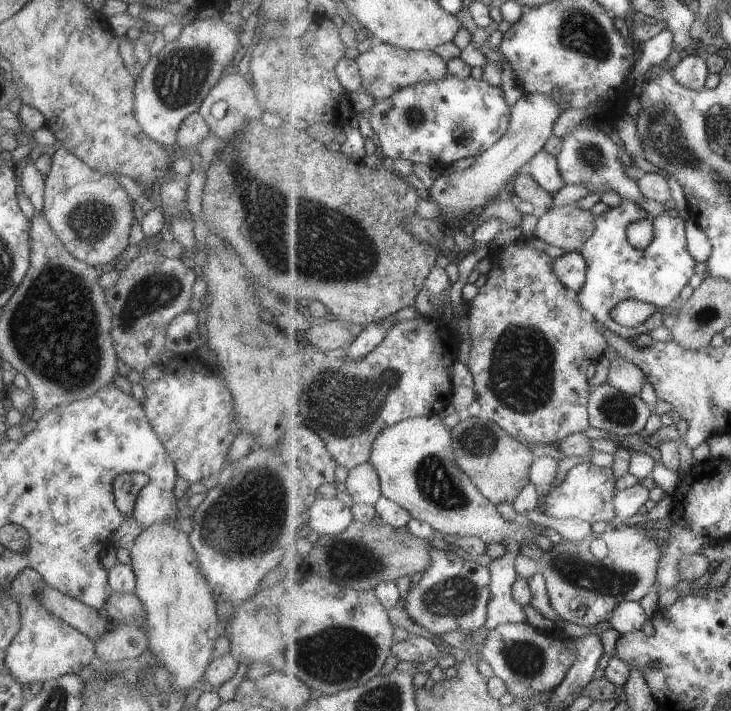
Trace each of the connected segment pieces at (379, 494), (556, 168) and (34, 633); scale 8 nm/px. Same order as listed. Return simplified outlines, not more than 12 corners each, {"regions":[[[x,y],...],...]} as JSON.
{"regions":[[[371,462],[351,469],[346,494],[376,506],[385,496],[382,476]],[[538,152],[527,167],[552,194],[567,185],[558,157]],[[26,567],[3,591],[22,628],[5,650],[22,685],[77,674],[92,639],[40,604],[45,580]]]}

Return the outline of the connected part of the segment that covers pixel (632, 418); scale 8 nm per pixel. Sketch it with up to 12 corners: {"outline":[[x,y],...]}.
{"outline":[[608,382],[592,392],[591,426],[640,434],[654,414]]}

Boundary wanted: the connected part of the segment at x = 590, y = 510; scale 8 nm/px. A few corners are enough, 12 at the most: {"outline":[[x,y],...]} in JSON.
{"outline":[[614,468],[570,469],[549,497],[551,517],[592,524],[617,517]]}

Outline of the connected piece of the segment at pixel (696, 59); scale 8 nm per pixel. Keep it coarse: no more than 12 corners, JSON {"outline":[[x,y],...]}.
{"outline":[[702,52],[684,55],[675,68],[680,84],[706,90],[711,66]]}

